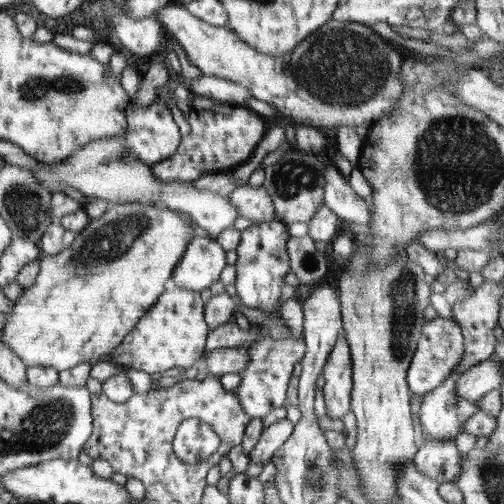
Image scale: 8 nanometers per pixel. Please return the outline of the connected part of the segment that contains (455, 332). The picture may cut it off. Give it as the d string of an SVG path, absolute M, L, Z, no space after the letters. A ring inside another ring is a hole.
M442 317L429 321L426 320L422 325L417 348L414 351L410 367L407 370L407 383L411 391L411 413L418 413L421 405L419 399L415 398L415 394L418 394L420 399L423 399L426 393L440 386L444 380L452 375L454 369L462 363L465 351L464 347L464 337L460 325L456 321Z

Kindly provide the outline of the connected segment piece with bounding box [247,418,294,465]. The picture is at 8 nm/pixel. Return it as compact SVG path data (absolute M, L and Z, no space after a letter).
M286 418L266 427L257 444L247 454L250 462L264 465L271 462L274 453L288 440L293 428L292 422Z

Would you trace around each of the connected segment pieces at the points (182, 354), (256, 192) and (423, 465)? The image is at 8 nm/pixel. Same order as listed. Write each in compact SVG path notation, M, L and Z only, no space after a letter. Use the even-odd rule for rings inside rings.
M168 280L164 292L136 323L136 326L114 349L112 360L122 368L135 368L148 374L162 373L170 368L195 367L205 353L209 326L204 318L204 302L200 291L178 288Z
M250 184L242 185L228 193L227 197L242 218L256 222L272 222L277 220L276 209L272 205L272 199L263 186L252 187Z
M455 438L422 442L413 457L415 467L424 475L440 483L453 481L461 471L461 457Z

